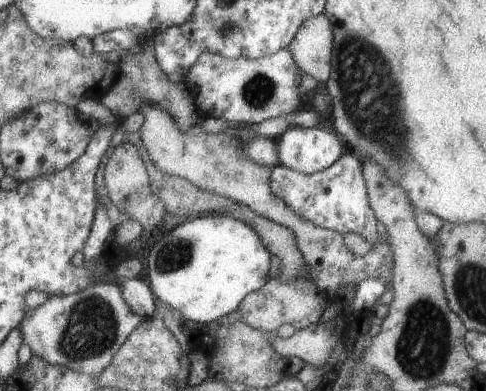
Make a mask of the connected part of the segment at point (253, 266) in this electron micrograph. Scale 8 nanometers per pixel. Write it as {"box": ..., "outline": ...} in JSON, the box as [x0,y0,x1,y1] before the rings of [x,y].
{"box":[147,214,269,323],"outline":[[[205,214],[173,226],[151,247],[147,279],[157,303],[173,309],[178,318],[207,323],[237,309],[249,292],[268,279],[269,250],[245,222],[227,214]]]}

